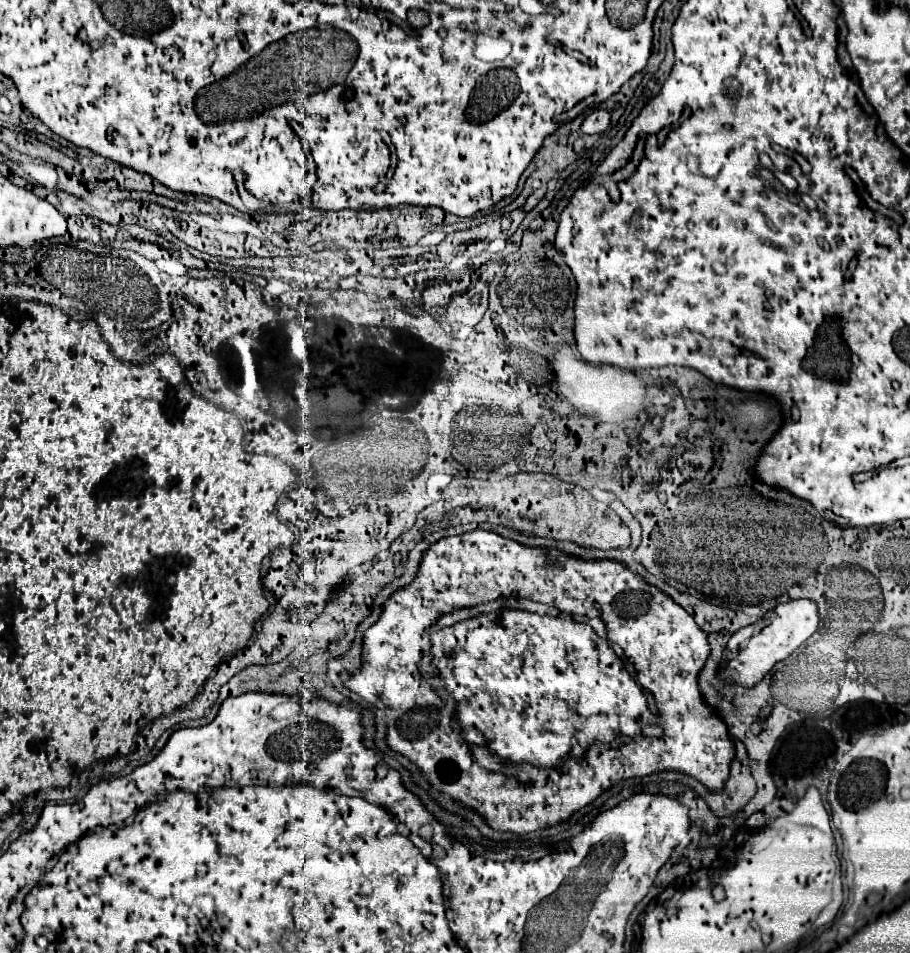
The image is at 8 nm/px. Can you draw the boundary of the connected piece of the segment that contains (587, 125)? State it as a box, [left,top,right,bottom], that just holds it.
[581,108,611,134]

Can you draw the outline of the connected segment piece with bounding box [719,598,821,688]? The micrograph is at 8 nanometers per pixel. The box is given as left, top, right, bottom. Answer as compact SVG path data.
M799 598L799 600L785 602L785 604L777 604L761 620L737 630L731 636L731 640L727 642L727 652L723 654L725 670L721 672L719 682L723 682L725 672L733 672L735 684L751 688L765 676L765 672L773 668L775 662L787 658L809 636L813 636L819 630L819 622L821 622L821 616L819 616L817 604L809 598Z

